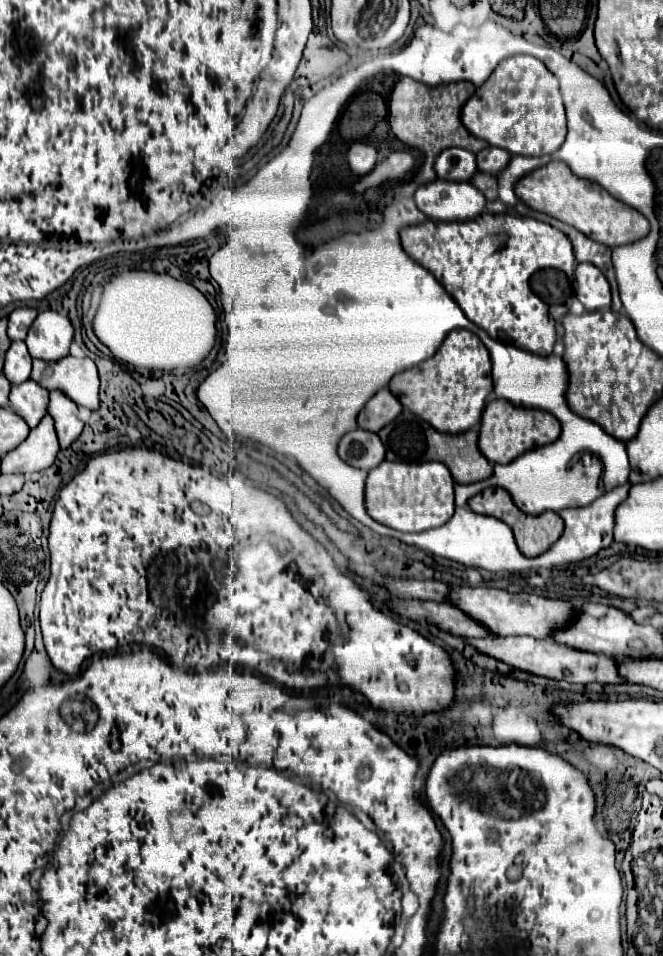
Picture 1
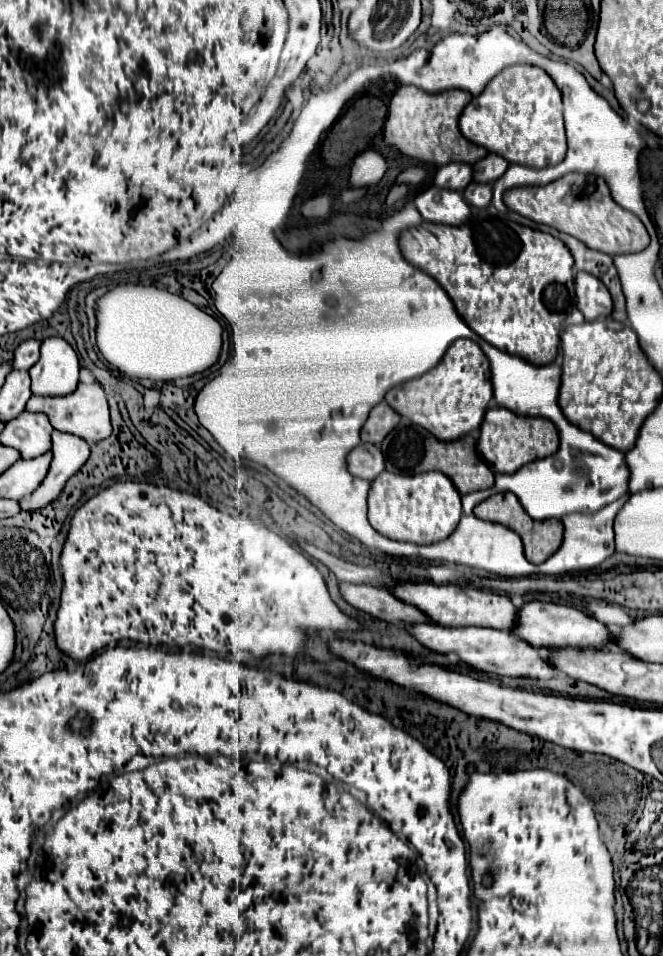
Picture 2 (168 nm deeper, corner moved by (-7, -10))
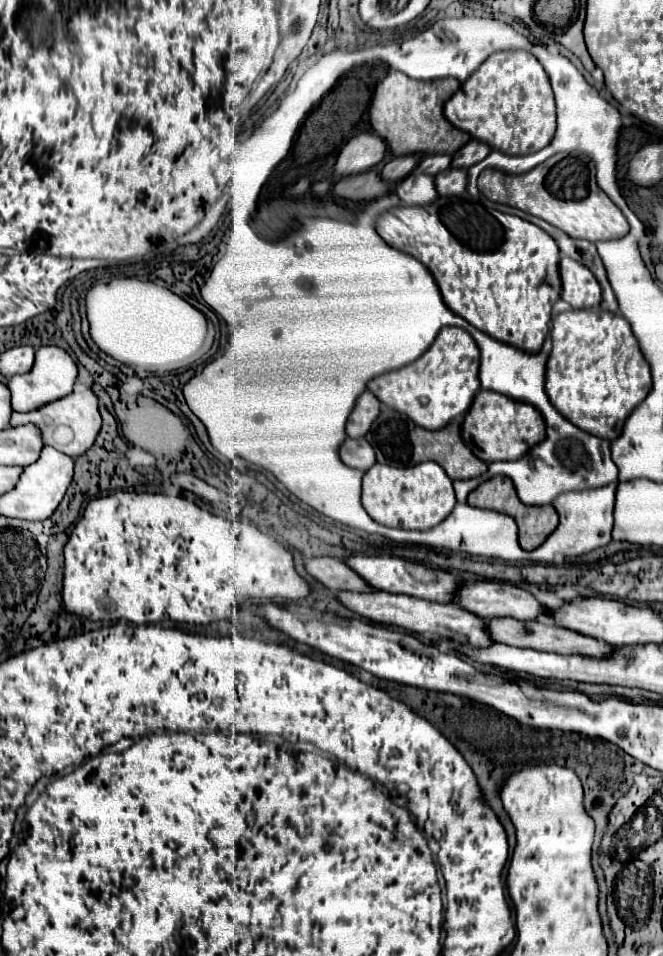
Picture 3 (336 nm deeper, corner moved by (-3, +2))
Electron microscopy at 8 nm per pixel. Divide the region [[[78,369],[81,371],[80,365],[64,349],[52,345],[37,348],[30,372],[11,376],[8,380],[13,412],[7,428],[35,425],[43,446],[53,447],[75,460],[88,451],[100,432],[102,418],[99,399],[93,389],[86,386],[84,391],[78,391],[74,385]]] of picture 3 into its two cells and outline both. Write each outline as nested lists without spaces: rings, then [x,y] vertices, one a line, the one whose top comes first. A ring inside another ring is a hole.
[[[52,345],[40,346],[35,350],[35,362],[30,372],[11,376],[11,379],[8,380],[11,409],[17,413],[37,411],[38,408],[44,407],[48,403],[70,395],[77,387],[74,385],[74,381],[76,381],[78,369],[81,371],[80,365],[64,349]]]
[[[86,386],[84,391],[78,390],[79,388],[74,389],[70,395],[57,399],[53,403],[48,403],[44,407],[38,408],[37,411],[12,412],[7,428],[20,427],[26,424],[35,425],[35,428],[39,430],[43,446],[53,447],[53,449],[61,451],[63,455],[69,455],[76,460],[92,447],[102,425],[99,399],[92,391],[93,389]]]

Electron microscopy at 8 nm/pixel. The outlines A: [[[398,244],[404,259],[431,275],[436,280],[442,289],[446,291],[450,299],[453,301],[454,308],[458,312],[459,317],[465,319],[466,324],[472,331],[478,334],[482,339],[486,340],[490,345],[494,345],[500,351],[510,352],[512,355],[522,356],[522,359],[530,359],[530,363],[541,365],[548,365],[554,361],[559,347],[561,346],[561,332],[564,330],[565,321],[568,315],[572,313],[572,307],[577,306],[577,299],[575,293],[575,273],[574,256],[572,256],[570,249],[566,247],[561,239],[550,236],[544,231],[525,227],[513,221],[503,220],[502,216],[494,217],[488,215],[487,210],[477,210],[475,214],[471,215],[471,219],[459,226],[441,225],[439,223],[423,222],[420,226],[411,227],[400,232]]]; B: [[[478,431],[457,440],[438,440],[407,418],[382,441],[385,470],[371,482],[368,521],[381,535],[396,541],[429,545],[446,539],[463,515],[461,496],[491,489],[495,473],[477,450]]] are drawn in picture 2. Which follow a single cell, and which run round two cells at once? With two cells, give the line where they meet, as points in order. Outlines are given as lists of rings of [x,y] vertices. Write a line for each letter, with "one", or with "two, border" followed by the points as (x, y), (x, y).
A: one
B: two, border (384, 470), (399, 474), (418, 474), (438, 470), (449, 479), (461, 495)

